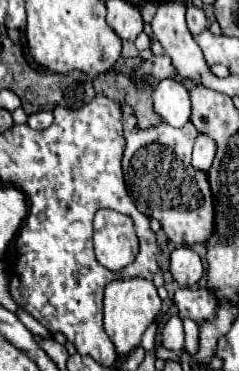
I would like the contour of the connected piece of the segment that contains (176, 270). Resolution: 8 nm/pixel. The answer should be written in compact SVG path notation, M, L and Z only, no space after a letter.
M188 246L176 248L170 256L170 274L180 286L196 286L198 280L204 276L200 256Z

